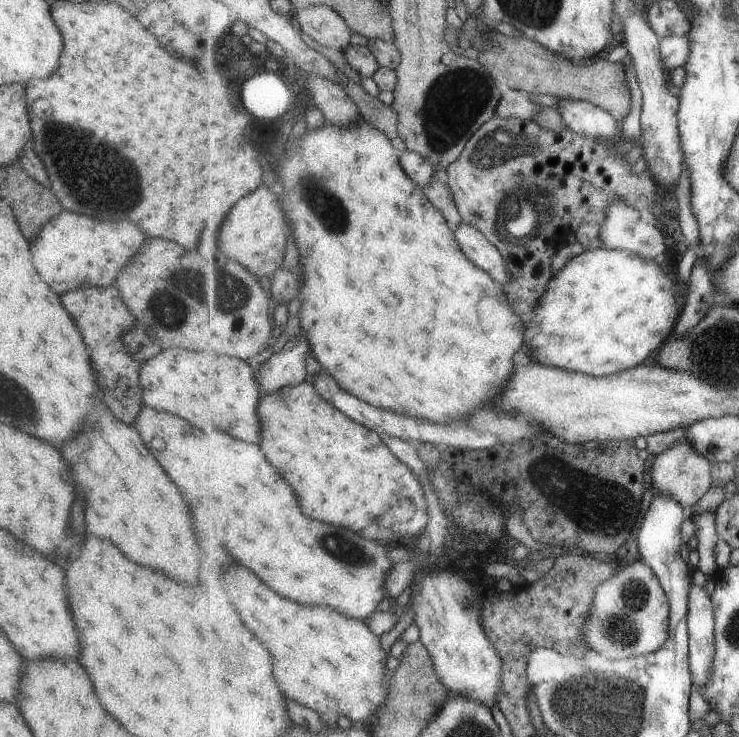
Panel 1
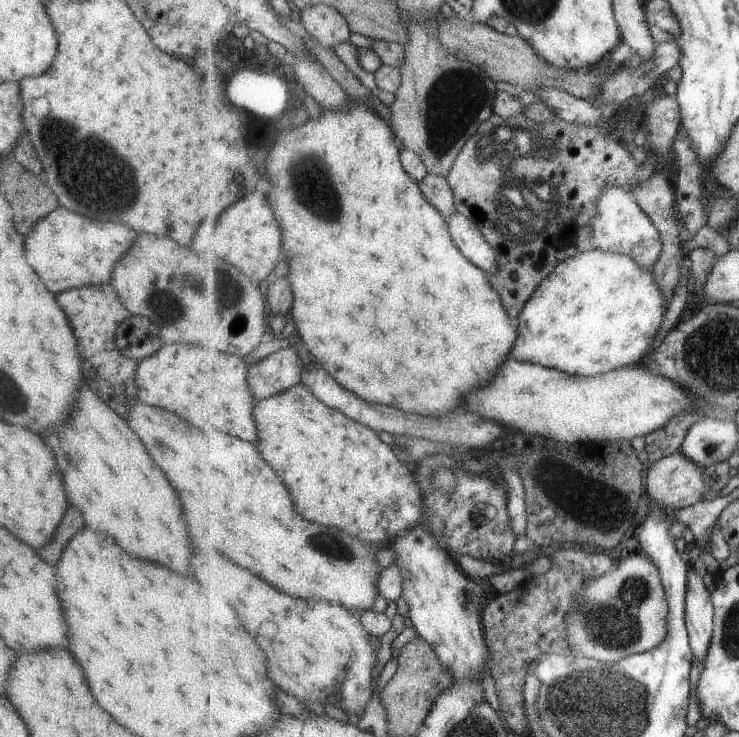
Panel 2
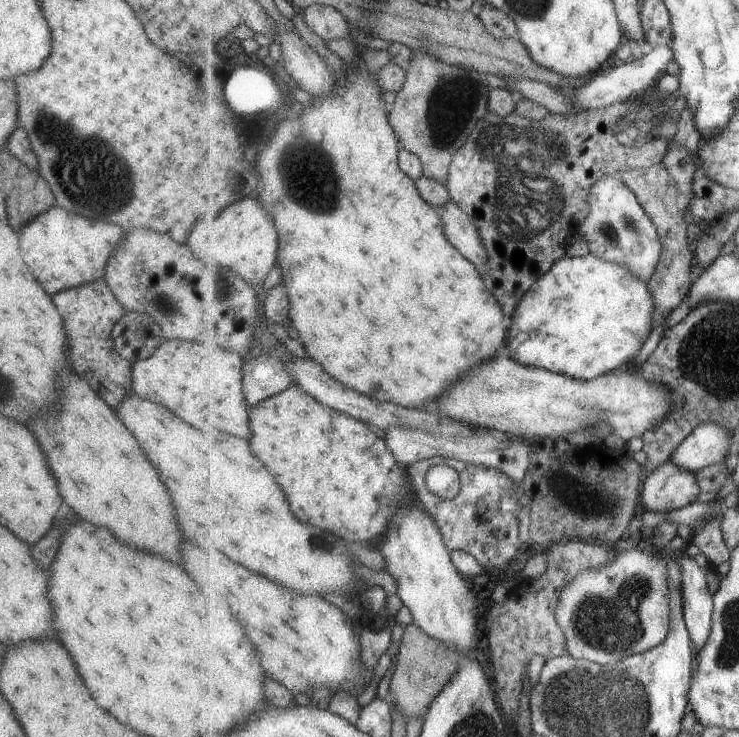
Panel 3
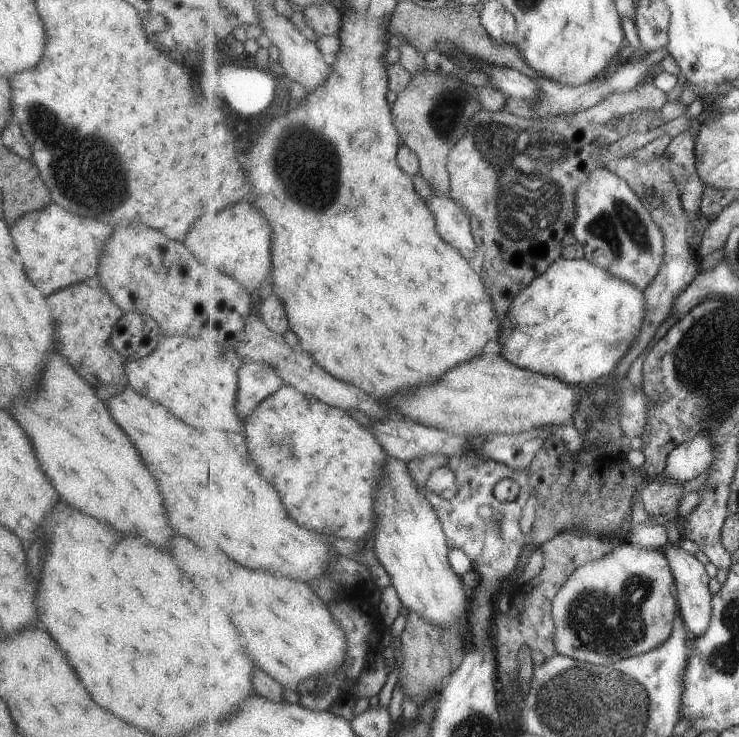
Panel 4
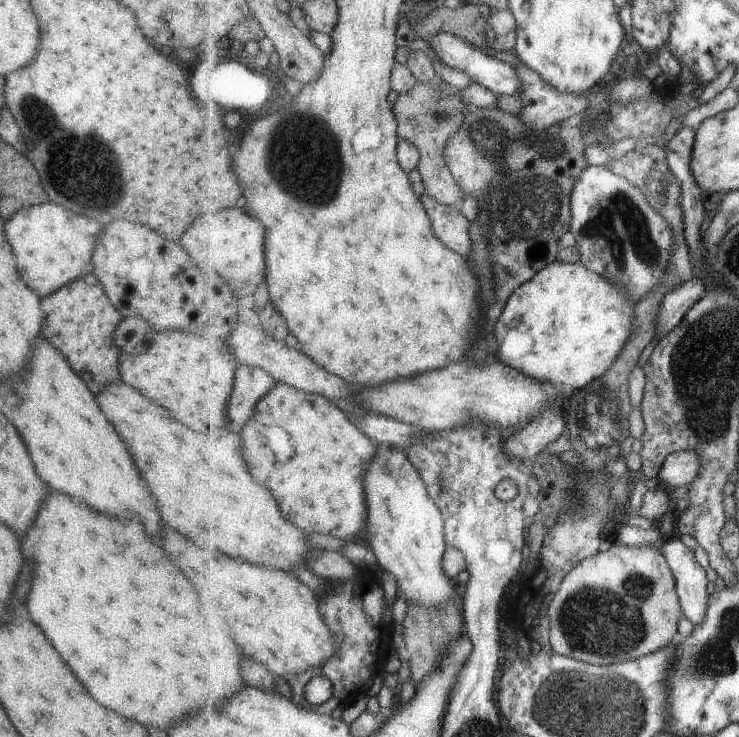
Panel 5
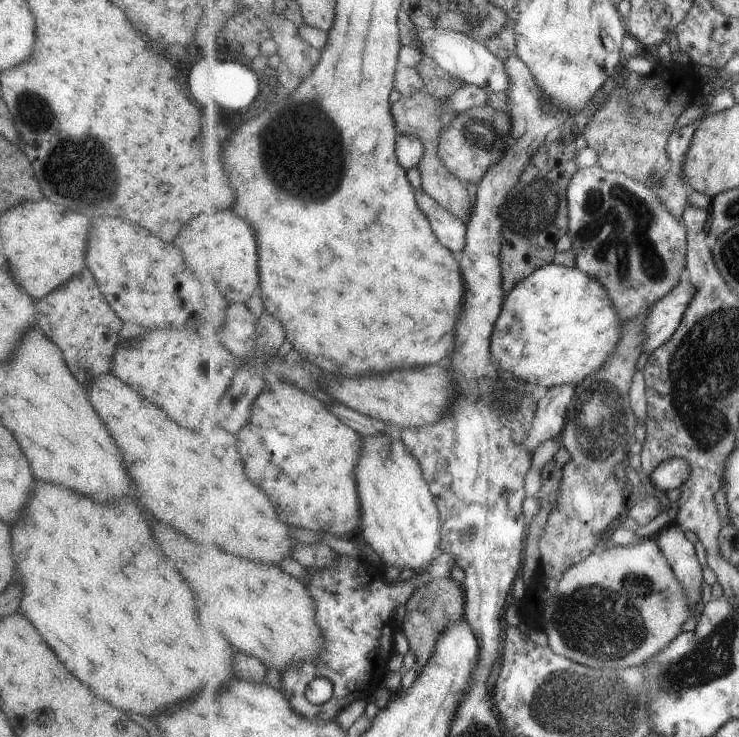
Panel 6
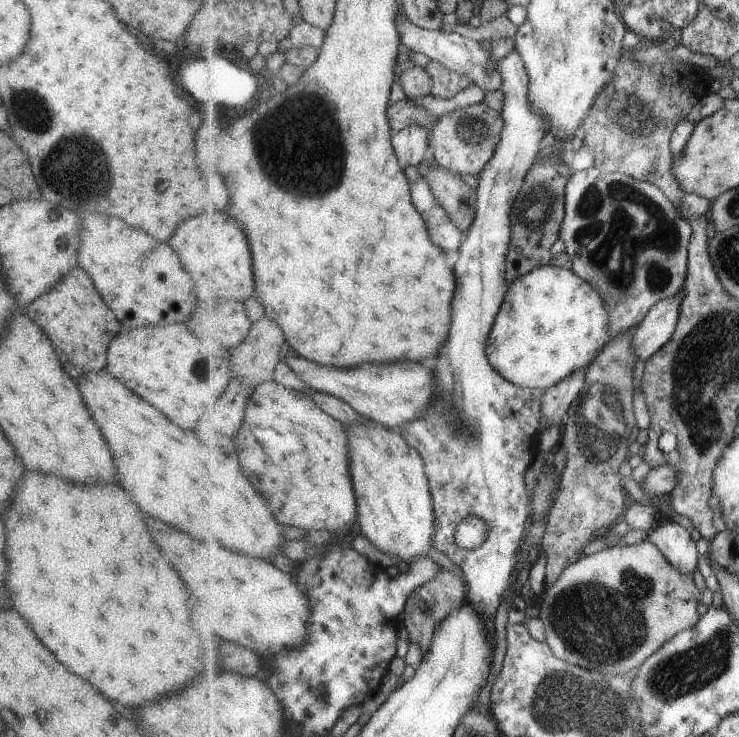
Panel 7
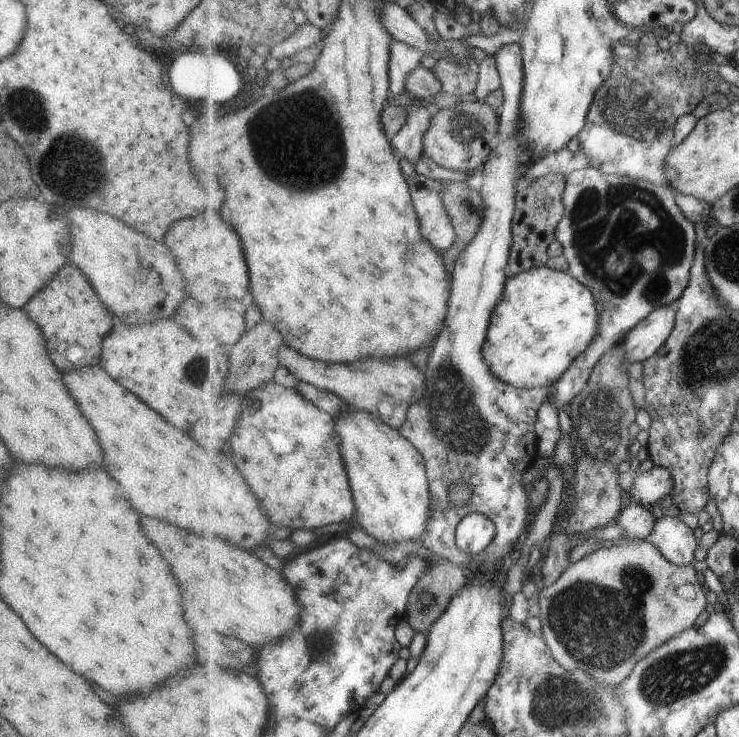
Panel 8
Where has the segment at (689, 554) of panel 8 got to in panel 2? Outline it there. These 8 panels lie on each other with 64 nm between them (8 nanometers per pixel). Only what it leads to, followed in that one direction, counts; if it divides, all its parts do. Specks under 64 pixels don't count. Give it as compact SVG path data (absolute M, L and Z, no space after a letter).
M692 566L689 568L688 581L686 621L690 645L695 660L705 663L714 634L715 605L712 592L707 590L703 578Z

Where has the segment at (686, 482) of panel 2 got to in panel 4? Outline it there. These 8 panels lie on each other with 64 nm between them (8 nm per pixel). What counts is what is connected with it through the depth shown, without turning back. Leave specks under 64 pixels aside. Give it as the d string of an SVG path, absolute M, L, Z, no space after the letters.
M664 472L655 476L641 491L644 510L651 517L664 517L669 512L676 512L686 494L683 483L671 476L665 476Z

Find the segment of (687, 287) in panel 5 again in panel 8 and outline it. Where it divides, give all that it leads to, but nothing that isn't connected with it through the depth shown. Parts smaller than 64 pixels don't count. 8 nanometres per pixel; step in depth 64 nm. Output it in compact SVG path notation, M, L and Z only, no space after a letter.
M680 302L660 305L644 321L641 321L622 341L631 362L643 363L651 358L667 342L676 325Z

